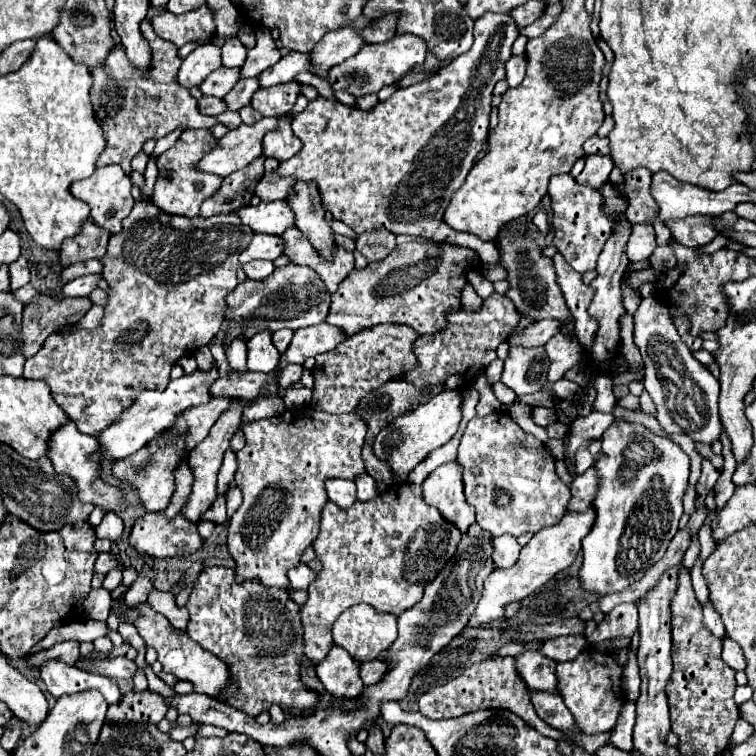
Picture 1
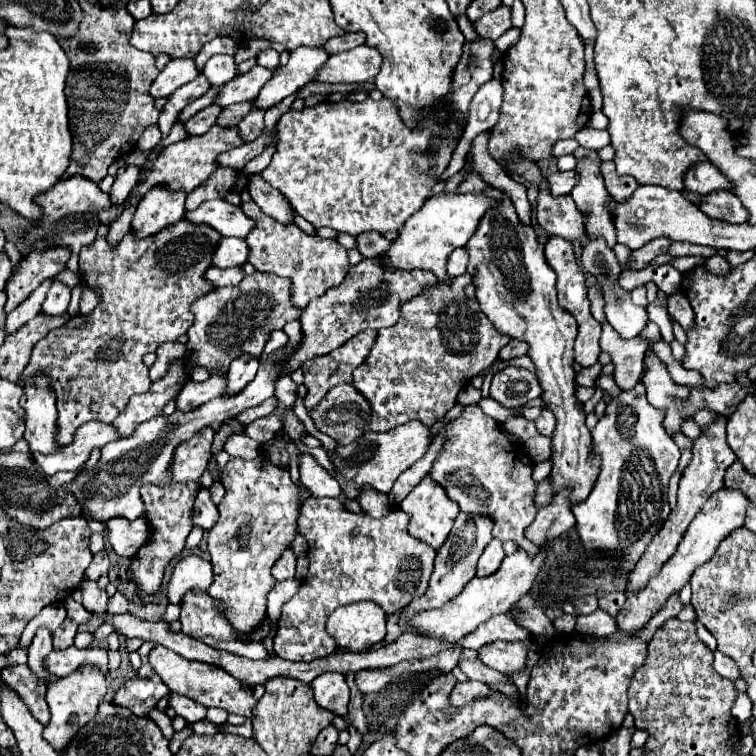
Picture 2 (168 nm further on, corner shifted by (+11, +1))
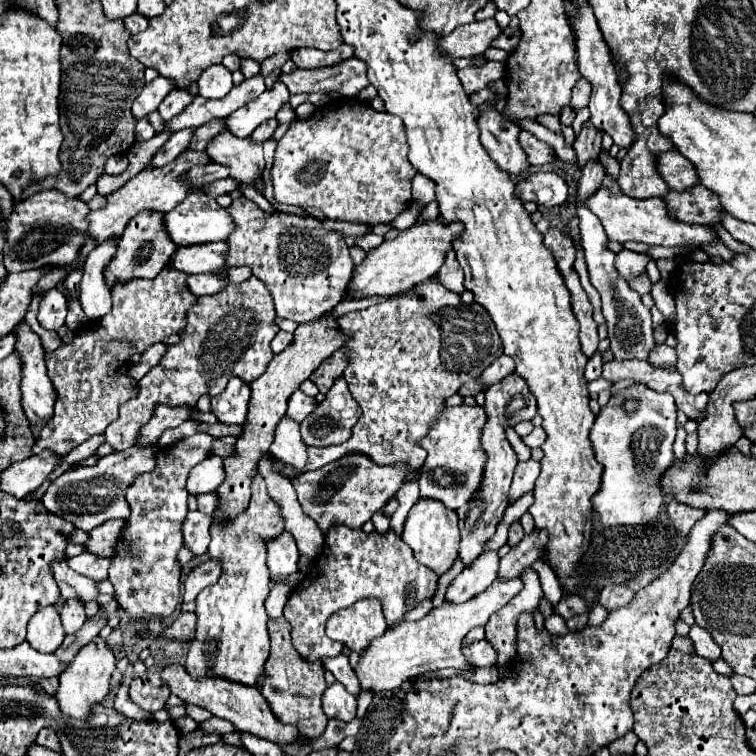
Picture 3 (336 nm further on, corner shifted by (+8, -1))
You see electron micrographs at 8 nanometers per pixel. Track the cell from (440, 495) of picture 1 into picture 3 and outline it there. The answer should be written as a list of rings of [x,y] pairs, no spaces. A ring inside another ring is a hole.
[[[420,497],[416,501],[416,505],[410,509],[408,519],[404,523],[404,531],[402,537],[406,541],[406,545],[412,547],[414,557],[434,569],[438,575],[446,573],[450,569],[450,565],[456,561],[456,551],[458,551],[458,543],[460,543],[460,533],[458,533],[458,515],[456,511],[448,509],[444,503],[430,499],[430,497]]]

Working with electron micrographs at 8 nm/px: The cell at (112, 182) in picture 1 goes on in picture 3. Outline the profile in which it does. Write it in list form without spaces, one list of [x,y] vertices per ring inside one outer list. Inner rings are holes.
[[[56,189],[40,191],[22,203],[16,203],[6,223],[6,245],[2,251],[8,273],[38,269],[44,265],[66,267],[74,263],[88,237],[88,213],[88,203],[80,197],[68,197]]]

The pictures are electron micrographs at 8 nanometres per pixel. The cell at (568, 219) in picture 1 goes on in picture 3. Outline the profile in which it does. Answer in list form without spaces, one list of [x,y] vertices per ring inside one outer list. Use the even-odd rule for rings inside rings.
[[[498,111],[482,113],[478,123],[480,123],[480,141],[486,153],[492,157],[492,161],[496,161],[496,165],[502,171],[510,173],[512,177],[530,173],[528,155],[520,147],[518,141],[520,127],[516,127],[516,123],[508,121]]]

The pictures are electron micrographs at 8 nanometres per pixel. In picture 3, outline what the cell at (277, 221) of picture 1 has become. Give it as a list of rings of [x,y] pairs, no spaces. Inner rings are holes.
[[[188,193],[188,197],[176,205],[176,209],[172,209],[172,213],[166,213],[164,217],[164,225],[168,225],[168,233],[172,237],[172,241],[176,241],[176,245],[198,245],[198,243],[212,243],[212,241],[226,241],[230,237],[230,233],[236,229],[236,223],[232,219],[232,215],[228,213],[228,209],[220,207],[216,203],[214,197],[210,195],[196,195],[196,193]]]

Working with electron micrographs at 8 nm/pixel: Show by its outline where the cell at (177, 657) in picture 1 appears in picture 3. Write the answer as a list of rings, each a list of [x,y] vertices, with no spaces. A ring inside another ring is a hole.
[[[172,663],[172,665],[162,667],[160,677],[166,681],[170,691],[174,695],[178,695],[184,703],[192,703],[192,705],[204,707],[204,709],[212,711],[212,715],[216,715],[220,719],[226,719],[226,721],[232,721],[238,731],[254,733],[256,737],[268,739],[268,741],[272,741],[276,745],[284,745],[284,743],[292,743],[292,741],[300,739],[300,735],[296,733],[296,727],[276,721],[274,713],[268,709],[268,703],[264,701],[264,697],[262,697],[258,687],[240,685],[240,683],[228,681],[224,677],[218,677],[218,675],[216,677],[208,677],[208,675],[192,677],[186,671],[186,667],[180,665],[180,663]]]

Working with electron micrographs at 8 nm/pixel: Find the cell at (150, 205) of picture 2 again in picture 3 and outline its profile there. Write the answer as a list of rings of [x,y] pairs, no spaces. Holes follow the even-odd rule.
[[[142,211],[136,217],[132,217],[132,221],[128,223],[128,229],[124,231],[116,257],[110,261],[110,265],[104,269],[104,277],[108,287],[112,287],[112,281],[120,279],[120,281],[128,281],[132,277],[144,277],[144,279],[154,279],[160,269],[164,269],[164,265],[168,263],[168,259],[172,257],[172,253],[178,247],[174,245],[172,237],[168,235],[166,227],[164,227],[164,213],[160,211]]]

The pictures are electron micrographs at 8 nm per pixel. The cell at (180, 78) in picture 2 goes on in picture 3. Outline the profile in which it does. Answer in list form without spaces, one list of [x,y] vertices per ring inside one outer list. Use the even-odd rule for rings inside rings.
[[[156,77],[154,81],[146,83],[142,93],[132,105],[132,113],[136,113],[136,119],[146,117],[148,113],[156,111],[158,105],[164,101],[164,97],[176,87],[176,81],[170,77]]]

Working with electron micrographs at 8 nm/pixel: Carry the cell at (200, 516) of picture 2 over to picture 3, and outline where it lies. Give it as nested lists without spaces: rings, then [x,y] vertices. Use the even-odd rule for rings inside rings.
[[[202,511],[188,513],[188,517],[184,521],[184,545],[194,555],[202,555],[208,551],[210,525],[212,525],[212,515],[202,513]]]

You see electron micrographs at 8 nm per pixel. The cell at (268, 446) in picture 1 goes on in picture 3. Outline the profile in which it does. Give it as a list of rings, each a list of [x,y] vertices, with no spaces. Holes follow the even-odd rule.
[[[260,473],[252,477],[252,499],[248,509],[234,519],[214,517],[210,527],[210,559],[220,561],[220,579],[204,589],[196,597],[196,637],[188,651],[188,673],[194,677],[220,675],[230,681],[256,685],[258,675],[268,659],[268,615],[264,611],[264,599],[270,593],[272,579],[266,565],[266,543],[284,533],[284,517],[278,503],[268,495]]]

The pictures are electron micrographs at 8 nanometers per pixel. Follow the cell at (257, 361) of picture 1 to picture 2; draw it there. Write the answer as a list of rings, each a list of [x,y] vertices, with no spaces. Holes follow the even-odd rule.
[[[241,355],[241,357],[233,359],[233,363],[227,371],[227,387],[225,387],[223,397],[237,395],[237,391],[243,391],[243,387],[255,379],[257,369],[259,369],[259,361],[249,355]]]

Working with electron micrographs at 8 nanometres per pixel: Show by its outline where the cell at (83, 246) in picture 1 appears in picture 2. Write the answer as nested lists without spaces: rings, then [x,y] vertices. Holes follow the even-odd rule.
[[[63,247],[43,253],[29,253],[9,275],[11,279],[5,285],[5,293],[7,293],[5,311],[7,313],[13,311],[13,307],[23,303],[45,279],[51,279],[59,271],[63,271],[67,259],[69,259],[69,251]]]

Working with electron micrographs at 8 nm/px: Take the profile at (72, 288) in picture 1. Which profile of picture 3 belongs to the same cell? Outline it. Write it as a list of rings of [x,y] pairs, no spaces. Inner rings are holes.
[[[50,289],[48,293],[44,293],[38,311],[38,321],[44,329],[52,329],[52,331],[60,329],[64,325],[66,313],[68,313],[68,301],[64,293],[60,293],[58,289]]]

